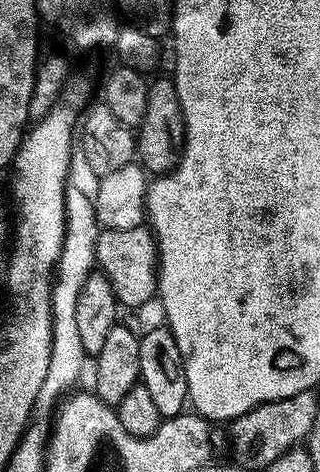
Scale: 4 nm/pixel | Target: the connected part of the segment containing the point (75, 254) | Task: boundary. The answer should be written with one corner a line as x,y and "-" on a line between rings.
67,184
65,189
65,237
61,245
61,253
55,265
54,275
50,283
50,310
52,311
52,349
49,355
49,367
40,392
34,400
35,412
53,412
62,391
71,390
80,377
84,367
86,354
77,330
76,308
80,290
90,277
97,261
95,259
96,239
101,233
101,225
96,219
94,200
81,190

